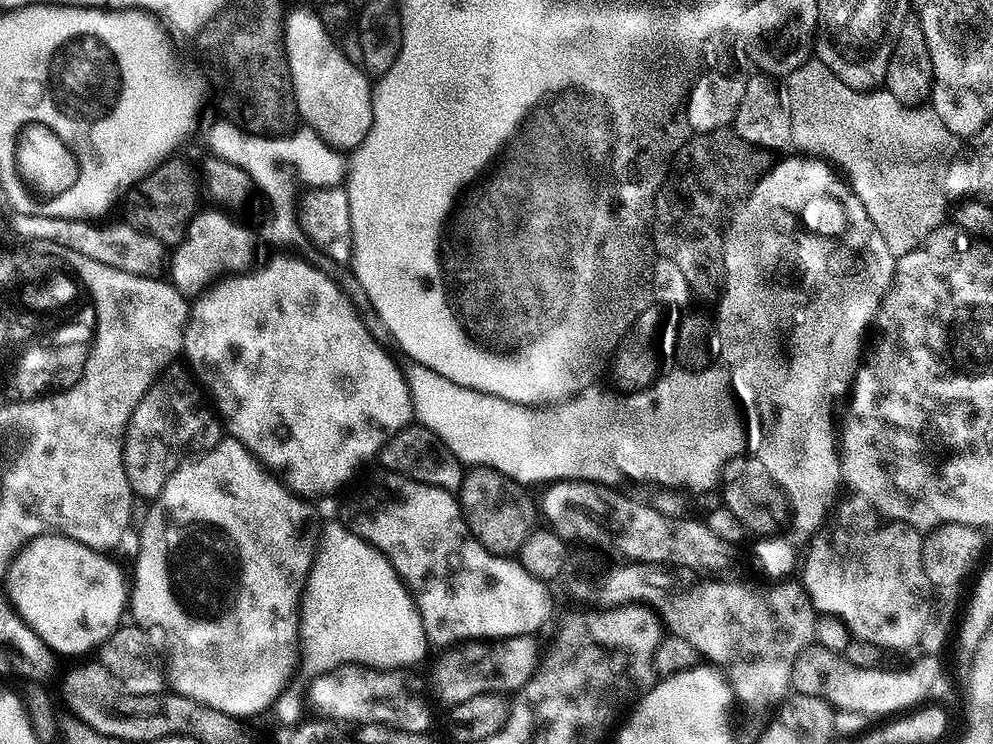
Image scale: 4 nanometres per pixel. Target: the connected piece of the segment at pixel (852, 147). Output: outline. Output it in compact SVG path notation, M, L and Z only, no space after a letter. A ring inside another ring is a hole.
M813 58L807 64L803 64L801 68L796 69L787 77L788 88L786 84L786 96L792 105L792 130L791 139L800 140L801 149L807 150L812 154L819 154L823 159L831 162L846 177L847 183L859 200L864 204L864 208L868 211L868 217L874 221L876 228L882 234L882 238L886 238L886 246L890 246L893 256L899 258L912 252L918 245L926 239L929 234L936 228L945 227L944 220L944 203L946 197L944 195L944 176L948 173L952 166L952 161L957 155L958 137L947 129L946 123L940 120L940 117L933 110L927 112L915 112L915 107L905 106L900 103L900 98L890 90L861 90L859 88L851 88L838 79L825 64L821 64L819 59Z

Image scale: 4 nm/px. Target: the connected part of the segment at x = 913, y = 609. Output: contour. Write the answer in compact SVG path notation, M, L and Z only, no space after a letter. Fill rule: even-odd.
M835 516L825 523L819 535L807 545L808 557L805 560L803 557L802 560L802 587L811 607L817 613L829 612L830 615L845 620L855 639L889 650L915 649L920 643L920 632L924 629L925 621L923 615L919 616L920 591L926 588L920 561L921 533L906 524L885 522L880 518L863 520L860 516Z

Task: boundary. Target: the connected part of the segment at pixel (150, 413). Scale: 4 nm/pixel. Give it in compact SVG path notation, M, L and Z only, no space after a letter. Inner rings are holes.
M169 367L150 386L138 406L134 406L128 433L124 435L126 478L137 497L159 496L181 464L199 453L209 452L222 439L222 421L213 405L206 399L197 381L183 367L176 367Z

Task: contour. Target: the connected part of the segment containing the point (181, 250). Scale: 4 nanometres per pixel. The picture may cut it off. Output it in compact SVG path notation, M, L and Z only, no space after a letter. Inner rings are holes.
M197 211L188 223L188 233L184 235L184 241L175 245L173 252L176 253L173 256L171 253L170 282L182 293L192 294L197 290L207 289L213 282L229 274L239 274L251 265L248 264L252 260L251 234L242 225L235 224L227 216L227 211L216 211L220 212Z

